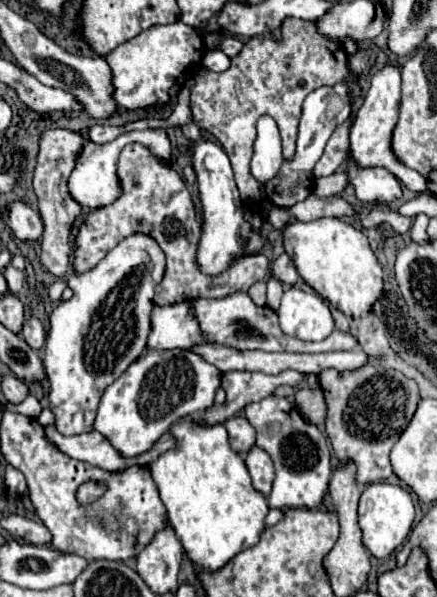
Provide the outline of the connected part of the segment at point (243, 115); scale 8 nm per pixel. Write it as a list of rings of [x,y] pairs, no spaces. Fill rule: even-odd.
[[[287,17],[281,25],[281,41],[271,37],[251,37],[243,51],[231,59],[231,67],[223,73],[199,69],[195,87],[191,89],[191,115],[199,129],[209,131],[219,139],[231,159],[235,181],[242,202],[257,203],[266,197],[261,185],[249,173],[249,159],[256,139],[257,119],[269,115],[275,119],[281,133],[285,125],[297,125],[303,99],[321,85],[347,83],[351,89],[351,103],[361,97],[357,77],[347,67],[347,53],[341,43],[323,39],[311,21]]]

